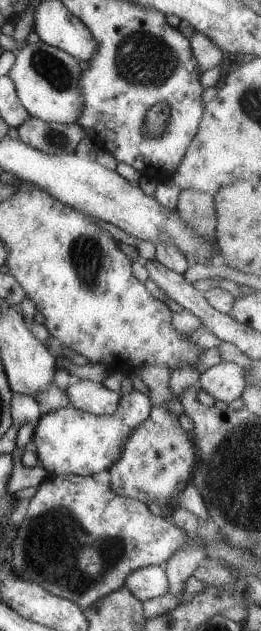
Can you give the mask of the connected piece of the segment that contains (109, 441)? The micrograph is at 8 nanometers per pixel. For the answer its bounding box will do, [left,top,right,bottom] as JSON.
[30,388,151,477]

